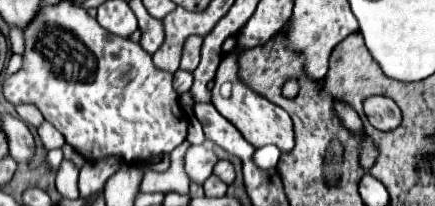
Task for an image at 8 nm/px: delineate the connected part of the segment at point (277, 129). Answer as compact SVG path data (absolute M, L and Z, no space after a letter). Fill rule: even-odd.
M237 53L233 55L225 55L219 63L219 69L217 69L217 75L215 75L215 87L213 87L213 105L217 107L217 111L227 119L231 121L239 131L241 135L253 145L253 147L263 147L263 145L277 145L281 149L281 153L287 153L293 149L295 145L295 137L293 137L293 123L291 123L291 117L287 115L285 109L277 107L275 103L263 99L259 93L255 93L253 89L245 87L239 79L239 71L237 71ZM229 83L231 86L231 95L229 98L223 97L221 94L221 86Z

